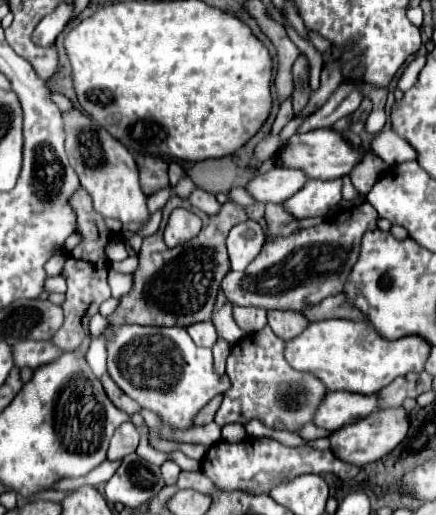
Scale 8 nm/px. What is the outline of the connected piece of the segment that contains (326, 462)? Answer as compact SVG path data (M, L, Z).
M264 436L264 438L246 438L238 444L220 440L202 458L202 472L214 482L214 486L218 486L218 490L242 490L250 494L268 494L274 486L278 486L278 482L294 480L296 476L302 476L302 474L334 472L340 478L348 480L358 474L358 466L350 462L342 462L330 450L316 450L312 446L290 448L280 444L274 438Z

